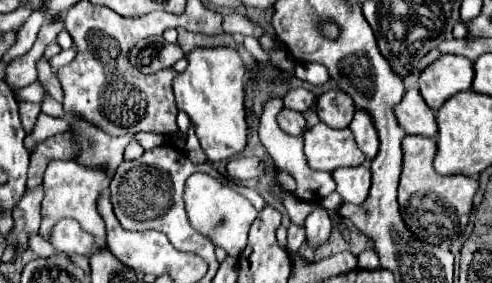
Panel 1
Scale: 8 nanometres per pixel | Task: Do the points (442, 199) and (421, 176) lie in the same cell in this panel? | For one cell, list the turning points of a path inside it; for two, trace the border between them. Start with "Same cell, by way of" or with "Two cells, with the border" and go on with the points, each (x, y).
Same cell, by way of (435, 186)

